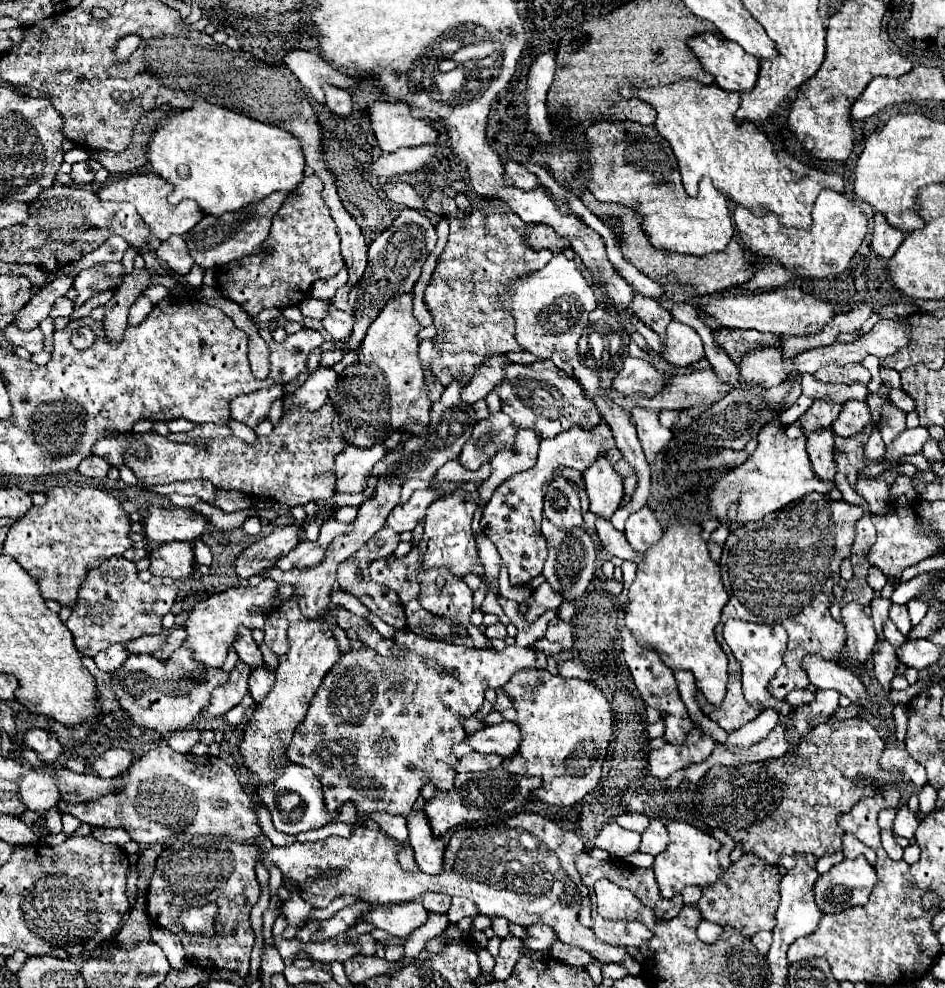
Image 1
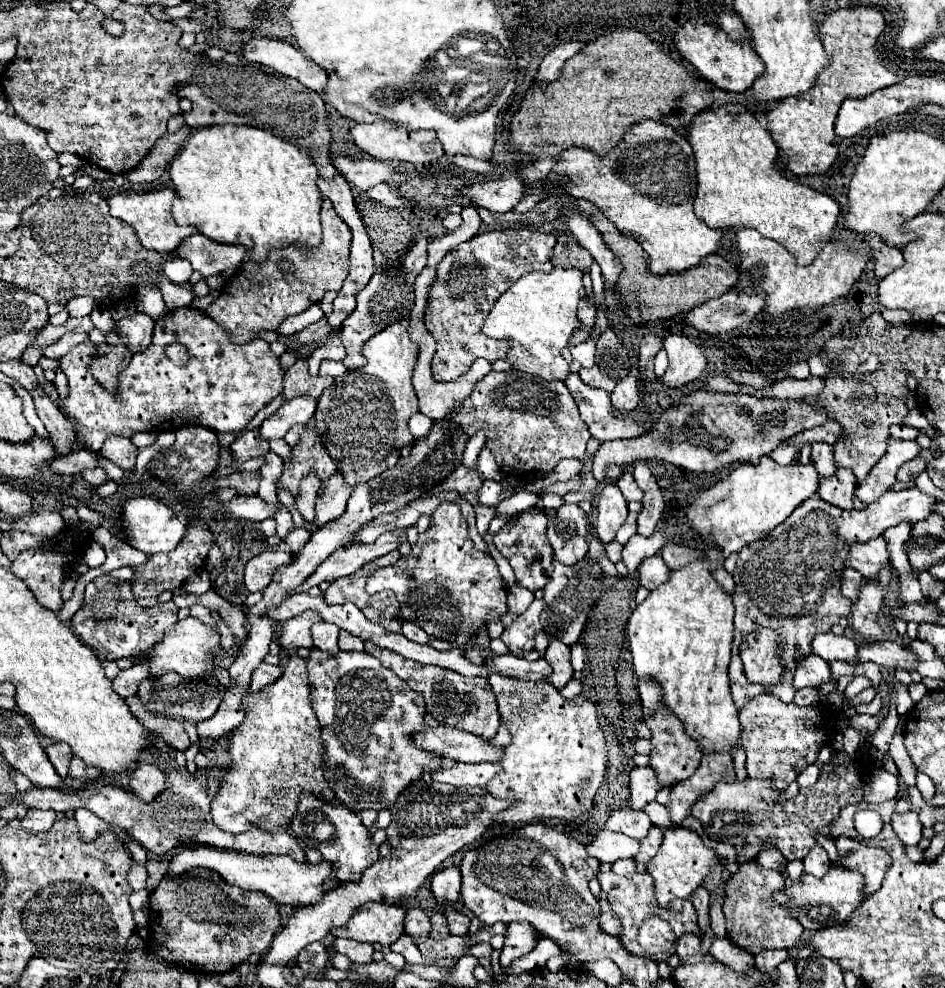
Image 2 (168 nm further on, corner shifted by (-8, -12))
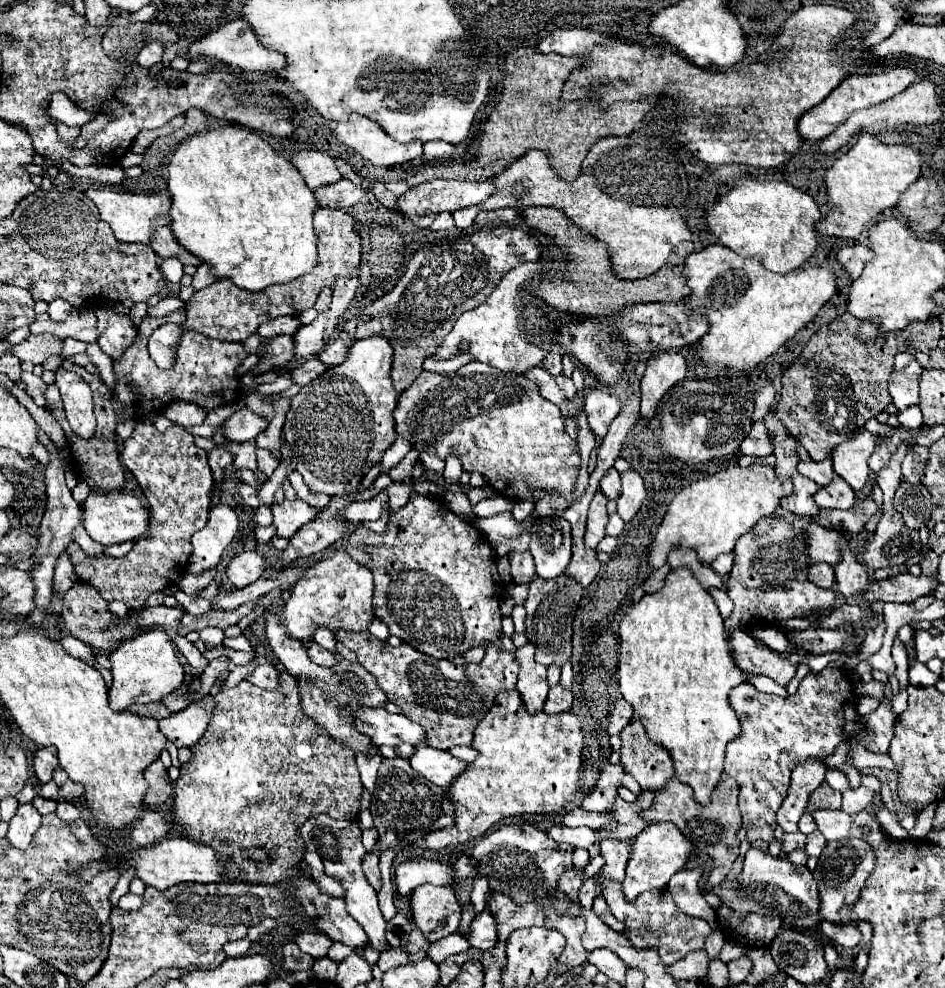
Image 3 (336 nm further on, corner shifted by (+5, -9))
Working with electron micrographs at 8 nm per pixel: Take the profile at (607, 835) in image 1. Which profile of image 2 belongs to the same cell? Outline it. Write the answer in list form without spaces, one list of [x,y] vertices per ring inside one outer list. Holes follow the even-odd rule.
[[[598,830],[594,840],[586,846],[588,854],[598,858],[600,862],[614,864],[622,858],[634,858],[638,852],[638,840],[632,840],[620,832]]]

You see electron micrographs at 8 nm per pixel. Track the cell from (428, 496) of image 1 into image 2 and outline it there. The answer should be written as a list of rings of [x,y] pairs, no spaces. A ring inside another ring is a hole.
[[[406,530],[386,532],[372,544],[350,544],[350,546],[338,548],[332,556],[328,556],[314,570],[314,574],[306,580],[306,584],[302,584],[302,588],[298,592],[306,592],[312,586],[318,586],[322,582],[334,582],[342,576],[350,576],[352,572],[356,572],[366,562],[372,562],[372,560],[384,556],[386,552],[396,550],[400,536],[406,536]]]

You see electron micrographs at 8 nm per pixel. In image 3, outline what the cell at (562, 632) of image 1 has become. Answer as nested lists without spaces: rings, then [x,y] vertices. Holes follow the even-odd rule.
[[[531,643],[517,649],[517,661],[521,665],[517,677],[517,691],[521,691],[521,697],[529,711],[541,711],[549,691],[547,667],[535,661],[535,651],[537,649]]]

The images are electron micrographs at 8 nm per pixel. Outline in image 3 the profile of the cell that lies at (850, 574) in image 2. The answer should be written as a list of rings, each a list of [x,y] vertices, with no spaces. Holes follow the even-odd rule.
[[[815,563],[813,567],[809,567],[809,581],[813,581],[815,585],[819,585],[823,589],[831,589],[835,583],[833,567],[827,563]]]

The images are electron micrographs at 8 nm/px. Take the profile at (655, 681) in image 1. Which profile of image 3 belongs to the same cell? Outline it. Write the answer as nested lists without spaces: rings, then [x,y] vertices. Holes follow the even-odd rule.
[[[633,719],[621,731],[620,764],[641,789],[649,791],[661,789],[675,775],[671,753],[649,739],[641,719]]]

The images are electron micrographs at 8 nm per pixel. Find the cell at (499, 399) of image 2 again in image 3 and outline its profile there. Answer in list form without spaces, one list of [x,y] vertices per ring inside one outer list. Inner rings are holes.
[[[479,361],[467,363],[467,365],[461,367],[459,371],[447,373],[447,375],[439,375],[439,373],[429,373],[429,371],[425,371],[425,373],[421,373],[421,379],[417,379],[407,391],[403,391],[403,393],[399,395],[399,403],[397,403],[397,409],[395,409],[393,415],[395,415],[395,423],[397,423],[397,425],[395,425],[397,433],[403,435],[403,437],[407,437],[413,447],[417,447],[419,451],[433,451],[433,449],[435,449],[443,459],[447,457],[449,451],[457,453],[457,457],[459,457],[461,463],[463,463],[463,471],[467,471],[467,473],[473,473],[473,471],[481,473],[481,475],[485,477],[485,481],[489,483],[489,487],[493,487],[493,489],[495,489],[499,495],[503,495],[503,497],[517,499],[517,501],[521,501],[521,499],[539,501],[541,497],[551,495],[551,493],[561,493],[561,495],[565,495],[565,497],[571,497],[571,491],[573,491],[573,487],[575,487],[575,479],[577,479],[577,473],[579,473],[579,451],[577,451],[577,443],[575,443],[575,441],[567,435],[567,431],[565,431],[565,417],[563,417],[561,409],[559,409],[557,405],[549,403],[547,399],[543,399],[541,393],[539,393],[537,383],[533,383],[533,381],[527,379],[525,375],[501,373],[501,371],[493,369],[491,365],[485,365],[485,363],[479,363]]]

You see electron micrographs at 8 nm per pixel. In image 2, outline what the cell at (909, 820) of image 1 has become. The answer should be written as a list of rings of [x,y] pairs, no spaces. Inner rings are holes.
[[[908,810],[908,812],[904,812],[904,814],[894,812],[894,814],[892,814],[892,828],[894,828],[896,836],[898,836],[906,846],[918,844],[920,838],[922,838],[922,824],[920,824],[918,814],[916,814],[914,810]]]

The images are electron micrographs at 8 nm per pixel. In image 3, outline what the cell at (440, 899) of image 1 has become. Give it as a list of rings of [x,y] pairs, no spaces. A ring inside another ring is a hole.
[[[415,927],[409,935],[409,943],[405,945],[405,949],[411,953],[411,959],[413,961],[421,961],[427,957],[427,949],[429,949],[429,941],[423,937],[423,933]]]

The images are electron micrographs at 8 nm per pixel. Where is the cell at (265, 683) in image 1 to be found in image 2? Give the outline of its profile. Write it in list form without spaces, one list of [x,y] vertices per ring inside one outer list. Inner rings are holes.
[[[260,664],[254,674],[252,674],[252,684],[250,684],[250,690],[252,692],[258,692],[262,690],[264,686],[272,684],[274,680],[278,680],[282,676],[282,666],[272,666],[272,664]]]

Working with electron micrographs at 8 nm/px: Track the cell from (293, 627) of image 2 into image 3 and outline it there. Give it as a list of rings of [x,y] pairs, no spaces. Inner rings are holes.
[[[339,549],[333,557],[313,563],[313,569],[309,569],[309,573],[305,573],[305,577],[293,587],[293,593],[281,611],[283,627],[299,641],[309,639],[317,627],[329,627],[331,631],[365,631],[375,619],[373,589],[371,569],[357,563],[345,549]]]

